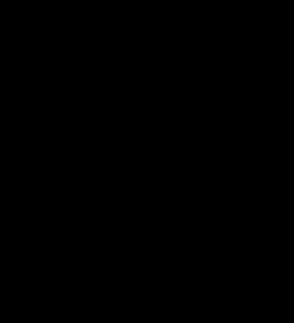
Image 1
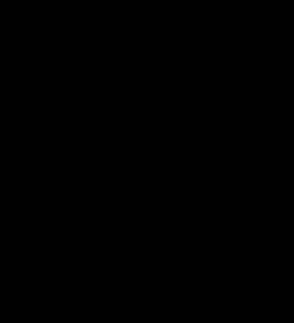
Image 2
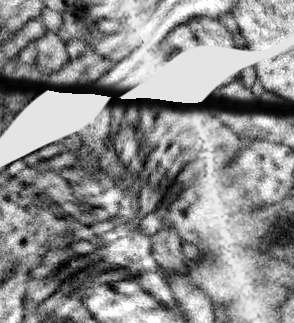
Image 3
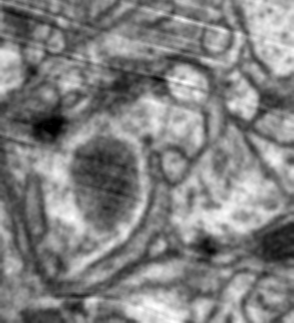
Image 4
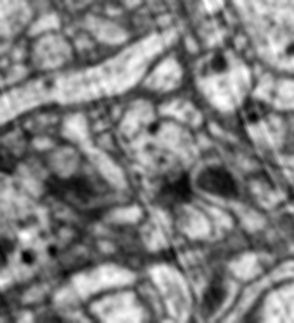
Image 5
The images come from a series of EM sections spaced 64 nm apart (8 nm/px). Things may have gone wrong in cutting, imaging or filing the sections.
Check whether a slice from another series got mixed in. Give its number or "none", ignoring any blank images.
none

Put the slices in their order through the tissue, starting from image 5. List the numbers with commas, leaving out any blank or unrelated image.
5, 3, 4

